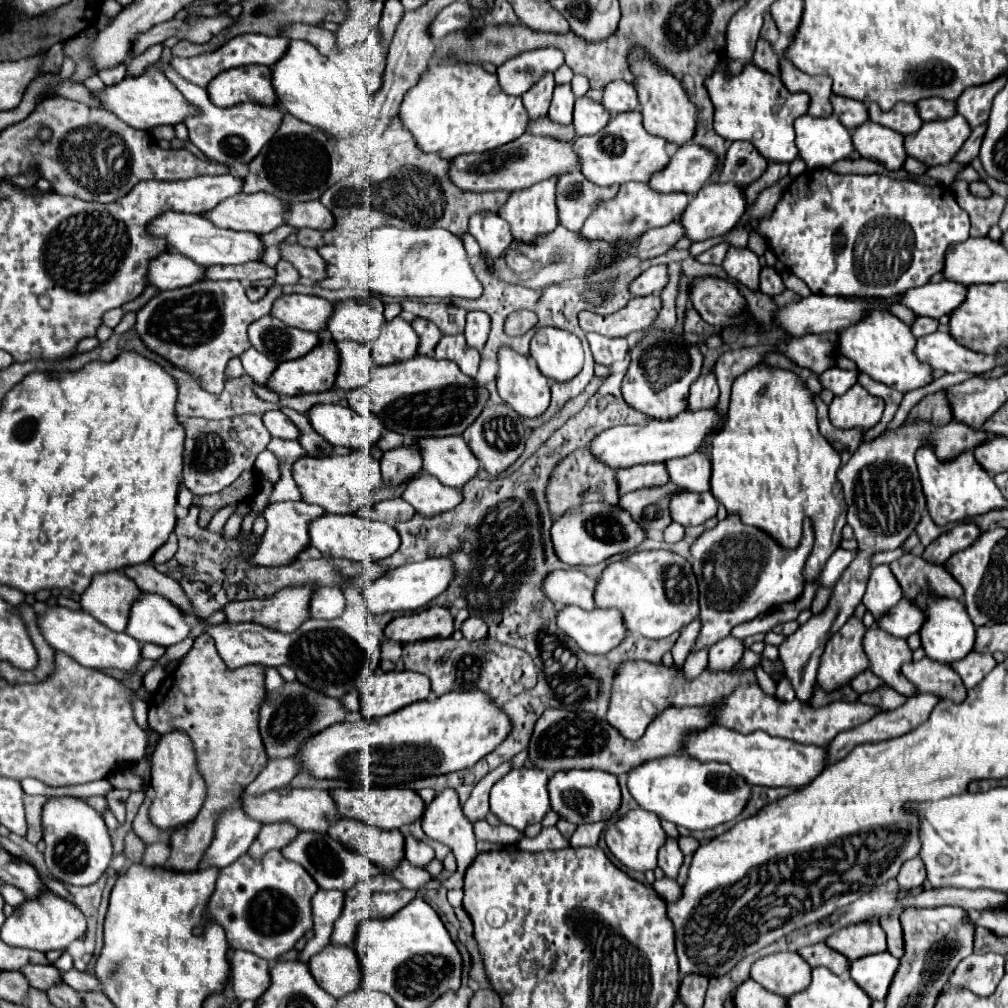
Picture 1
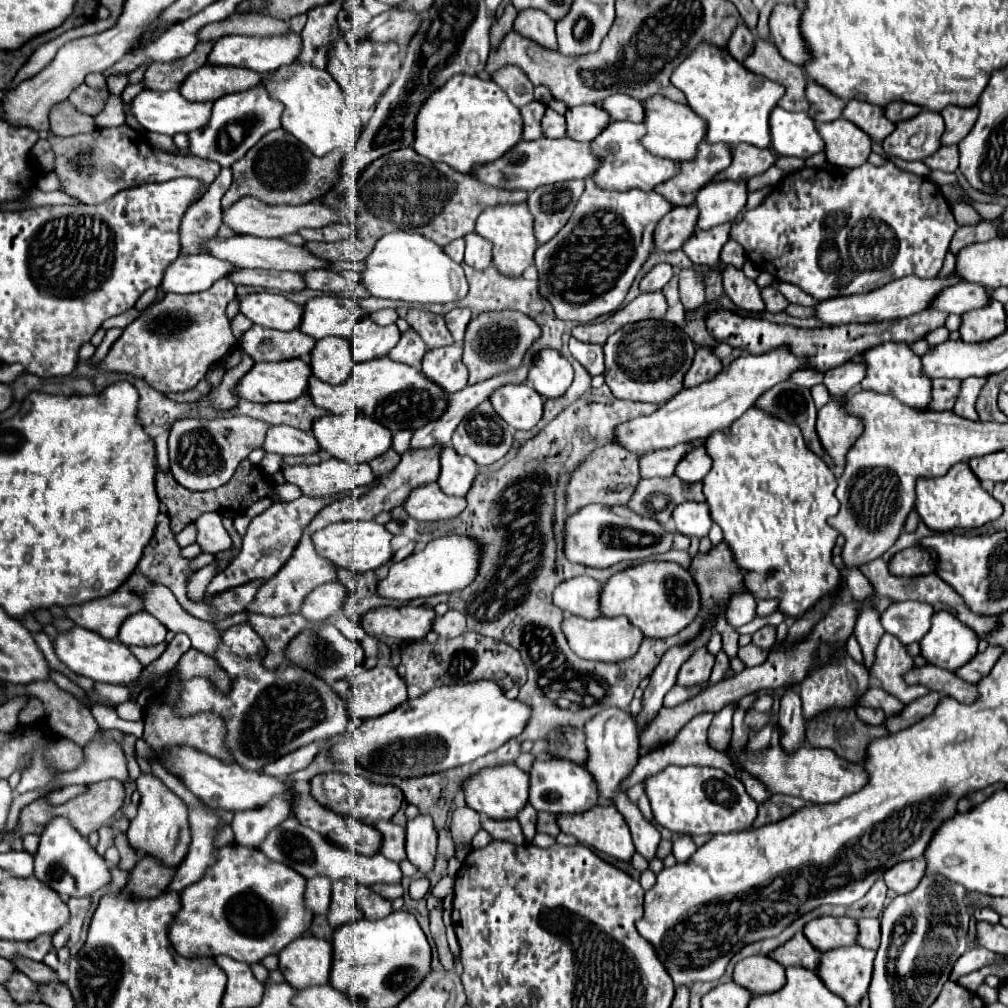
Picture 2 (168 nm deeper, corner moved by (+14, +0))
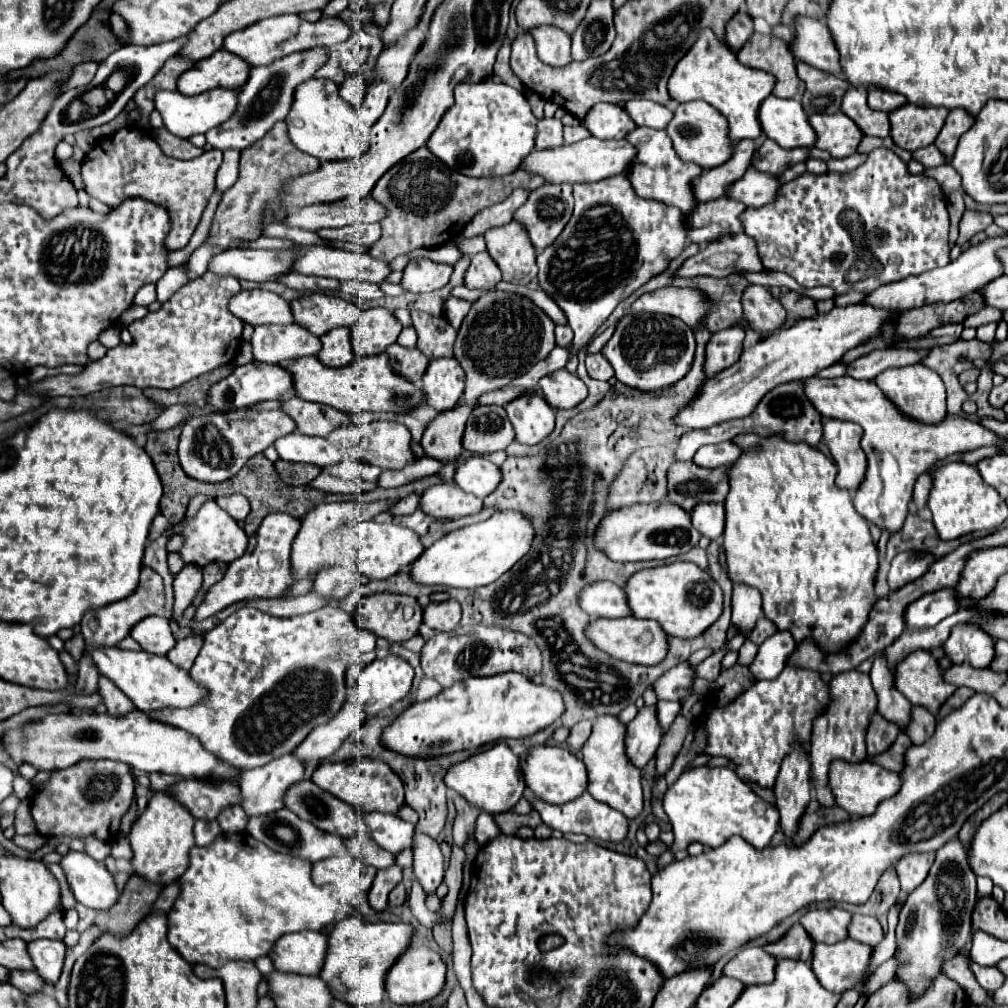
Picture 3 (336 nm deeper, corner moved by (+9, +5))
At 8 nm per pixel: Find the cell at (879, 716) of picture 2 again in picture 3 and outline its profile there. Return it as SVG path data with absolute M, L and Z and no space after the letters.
M875 713L867 729L867 755L875 757L887 751L887 747L891 747L897 735L899 735L899 729L895 729L893 723L887 723L883 717Z

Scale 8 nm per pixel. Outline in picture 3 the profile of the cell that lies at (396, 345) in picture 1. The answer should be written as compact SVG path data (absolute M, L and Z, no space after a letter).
M383 307L367 309L361 313L359 321L351 327L353 351L357 357L379 355L391 343L397 341L401 333L401 323L395 315Z

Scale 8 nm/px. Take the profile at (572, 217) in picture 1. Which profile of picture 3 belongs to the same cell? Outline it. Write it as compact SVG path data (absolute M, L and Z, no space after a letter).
M569 183L543 185L535 189L529 195L527 203L515 211L513 221L525 227L537 253L549 247L571 219L573 211L571 191L573 187Z

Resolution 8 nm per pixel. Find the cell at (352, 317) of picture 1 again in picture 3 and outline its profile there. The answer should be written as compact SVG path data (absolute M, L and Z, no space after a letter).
M323 293L301 295L293 299L289 305L295 323L317 337L325 335L335 327L353 327L355 319L359 319L361 313L357 305Z

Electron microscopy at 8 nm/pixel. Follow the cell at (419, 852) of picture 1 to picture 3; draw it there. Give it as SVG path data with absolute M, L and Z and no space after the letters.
M359 813L359 819L367 825L369 837L385 851L397 855L407 849L415 831L415 825L387 813Z

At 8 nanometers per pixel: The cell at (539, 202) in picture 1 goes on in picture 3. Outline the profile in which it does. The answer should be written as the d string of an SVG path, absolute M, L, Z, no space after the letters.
M511 221L485 233L487 253L503 273L503 281L513 285L529 285L537 277L535 249L519 223Z

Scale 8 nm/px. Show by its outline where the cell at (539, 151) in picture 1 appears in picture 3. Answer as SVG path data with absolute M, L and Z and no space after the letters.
M597 137L583 139L575 145L563 145L555 151L531 151L531 155L523 161L523 169L527 171L537 171L543 175L549 183L593 183L607 179L611 175L627 173L633 159L637 155L637 149L621 139L621 141L601 141Z

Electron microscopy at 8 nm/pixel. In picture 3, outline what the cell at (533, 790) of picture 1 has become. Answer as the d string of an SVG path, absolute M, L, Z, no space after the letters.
M497 743L495 747L475 753L473 757L455 763L447 769L445 785L453 791L457 791L461 797L469 801L469 805L487 811L491 815L509 811L525 793L523 773L519 767L519 757L509 749L507 743Z

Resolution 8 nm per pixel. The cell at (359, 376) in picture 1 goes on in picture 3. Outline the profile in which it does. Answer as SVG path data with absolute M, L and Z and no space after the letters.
M335 327L333 331L321 337L321 351L317 353L319 361L327 367L345 367L353 361L351 335L347 327Z

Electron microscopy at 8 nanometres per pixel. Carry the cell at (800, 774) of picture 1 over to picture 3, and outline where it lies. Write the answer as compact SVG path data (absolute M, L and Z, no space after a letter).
M835 761L831 763L831 771L829 771L829 785L831 791L835 795L835 801L839 807L843 807L847 813L851 813L853 817L869 817L875 813L877 805L883 799L889 799L893 795L897 795L897 791L901 789L901 779L899 773L887 771L871 761L865 763L843 763L843 761Z

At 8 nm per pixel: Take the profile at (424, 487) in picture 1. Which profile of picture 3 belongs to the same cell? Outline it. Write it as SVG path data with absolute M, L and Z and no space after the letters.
M455 481L441 483L423 493L421 509L437 519L461 519L483 509L483 499L465 493Z

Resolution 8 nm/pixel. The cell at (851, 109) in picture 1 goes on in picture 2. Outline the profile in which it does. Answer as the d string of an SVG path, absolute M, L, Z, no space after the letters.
M808 80L808 86L806 86L806 98L810 102L808 114L810 114L812 120L816 120L816 124L838 120L842 116L844 106L846 106L846 102L842 98L832 96L832 92L828 92L822 86L816 86L810 80Z

